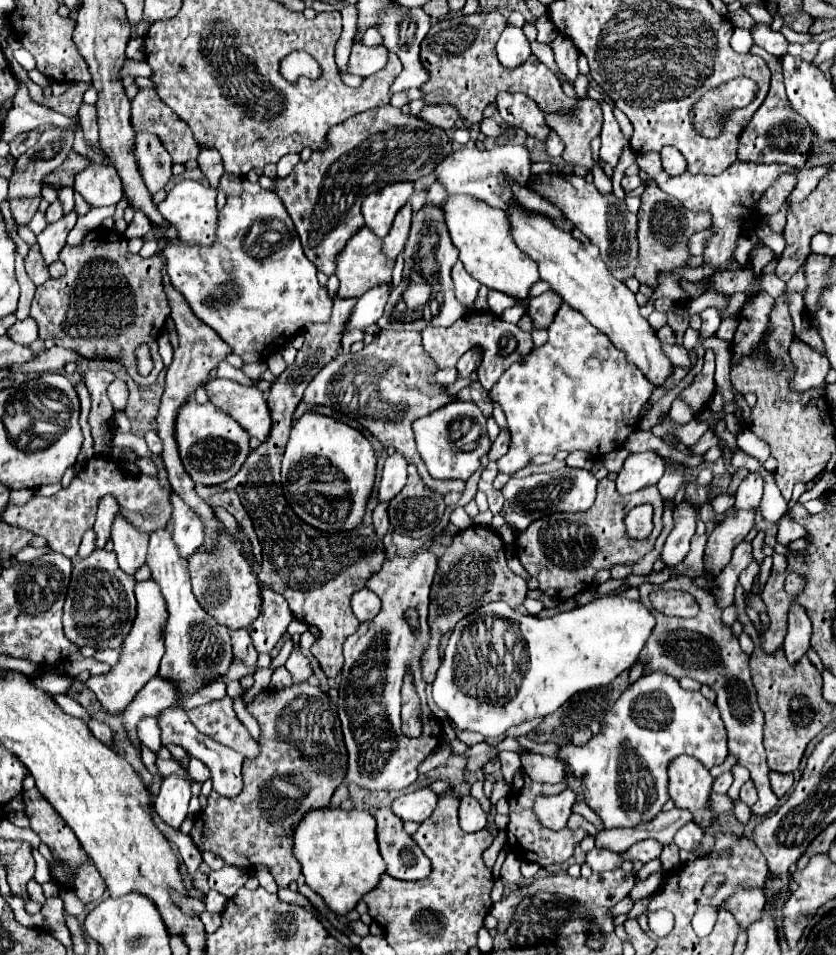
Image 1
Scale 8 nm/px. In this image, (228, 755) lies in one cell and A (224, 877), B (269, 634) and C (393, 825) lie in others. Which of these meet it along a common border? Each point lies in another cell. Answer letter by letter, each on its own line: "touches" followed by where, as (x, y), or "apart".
A: apart
B: apart
C: apart

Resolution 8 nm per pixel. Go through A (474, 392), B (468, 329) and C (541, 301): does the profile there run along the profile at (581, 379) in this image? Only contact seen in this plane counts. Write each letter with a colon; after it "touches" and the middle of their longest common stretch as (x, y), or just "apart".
A: touches (490, 398)
B: touches (509, 367)
C: touches (554, 314)

